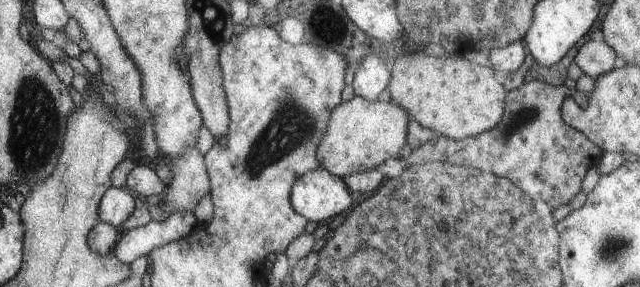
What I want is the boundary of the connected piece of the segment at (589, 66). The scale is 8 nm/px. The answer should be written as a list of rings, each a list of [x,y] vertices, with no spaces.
[[[587,39],[576,52],[573,62],[584,75],[597,78],[614,69],[619,63],[616,52],[604,40]]]

